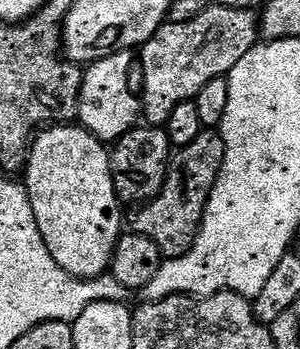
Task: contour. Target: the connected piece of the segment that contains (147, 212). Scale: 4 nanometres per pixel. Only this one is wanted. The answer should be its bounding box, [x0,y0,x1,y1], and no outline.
[132,128,225,259]

